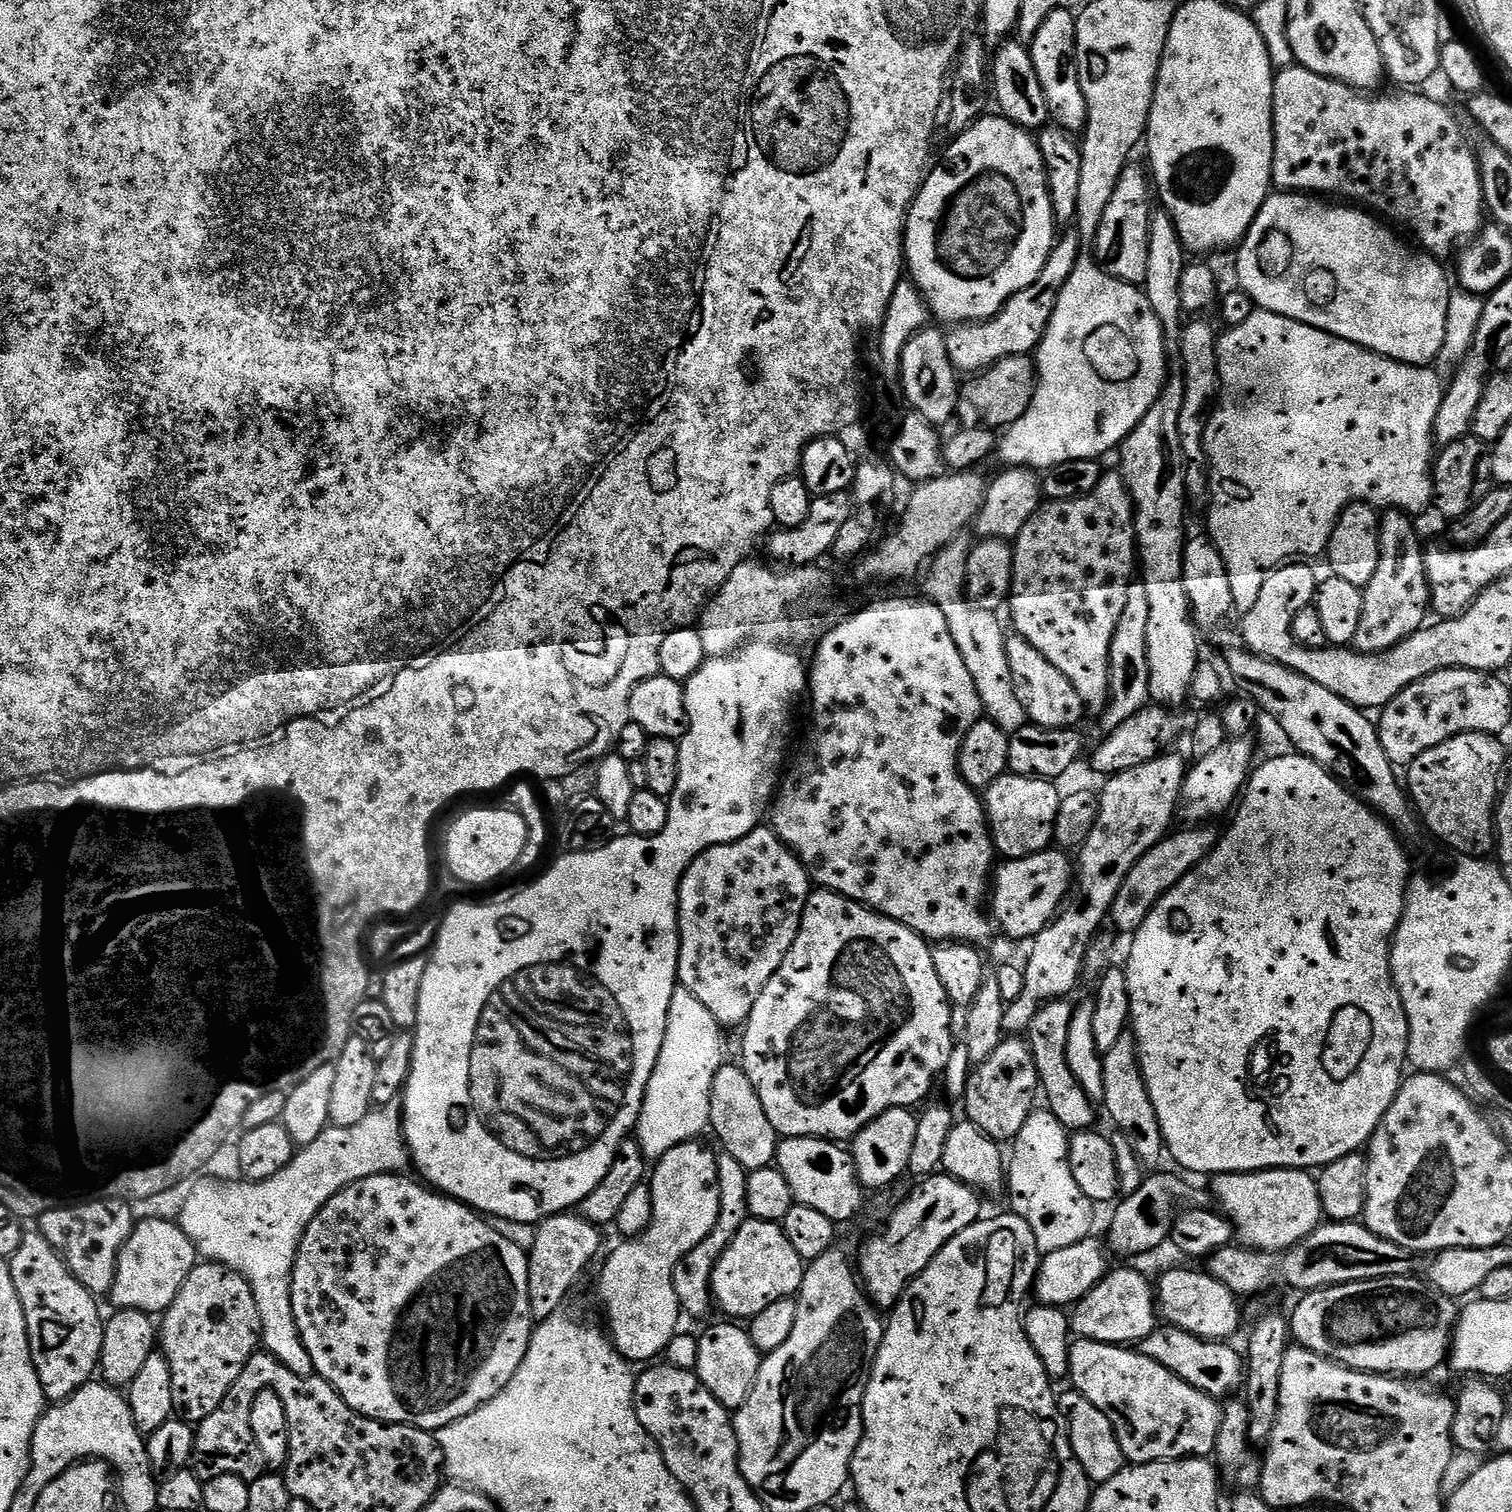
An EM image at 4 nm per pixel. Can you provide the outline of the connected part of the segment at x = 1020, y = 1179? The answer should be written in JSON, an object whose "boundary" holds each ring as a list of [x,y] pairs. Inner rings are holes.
{"boundary":[[[1033,1110],[1011,1145],[1012,1156],[1010,1152],[1006,1164],[1006,1193],[1012,1203],[1011,1211],[1034,1230],[1041,1254],[1066,1250],[1066,1246],[1074,1246],[1074,1242],[1082,1242],[1093,1235],[1094,1205],[1078,1190],[1078,1182],[1074,1182],[1068,1161],[1069,1139],[1069,1129],[1062,1127],[1052,1112]]]}

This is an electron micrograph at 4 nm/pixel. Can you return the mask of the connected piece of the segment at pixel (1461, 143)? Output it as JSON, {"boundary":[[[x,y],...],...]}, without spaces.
{"boundary":[[[1291,66],[1277,71],[1272,81],[1272,129],[1274,130],[1272,183],[1277,189],[1286,192],[1302,192],[1305,194],[1328,194],[1324,192],[1333,192],[1336,196],[1345,196],[1348,199],[1345,201],[1355,202],[1368,210],[1375,210],[1381,217],[1389,216],[1389,218],[1384,218],[1391,221],[1393,225],[1401,224],[1402,227],[1409,228],[1416,235],[1417,242],[1415,241],[1415,243],[1423,251],[1444,262],[1447,261],[1446,258],[1452,251],[1455,253],[1461,245],[1473,239],[1486,220],[1483,183],[1480,180],[1477,149],[1474,147],[1473,142],[1471,144],[1468,141],[1468,136],[1464,133],[1463,126],[1456,121],[1455,114],[1446,105],[1439,104],[1436,100],[1427,100],[1426,97],[1419,96],[1416,93],[1419,91],[1416,90],[1396,91],[1400,92],[1388,92],[1385,96],[1376,96],[1380,94],[1361,94],[1349,84],[1343,84],[1325,76],[1319,76],[1299,66]]]}

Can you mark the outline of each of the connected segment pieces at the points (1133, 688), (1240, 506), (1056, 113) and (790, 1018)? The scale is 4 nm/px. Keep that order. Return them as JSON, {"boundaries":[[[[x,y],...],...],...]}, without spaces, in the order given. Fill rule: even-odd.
{"boundaries":[[[[1133,579],[1126,590],[1126,607],[1114,638],[1110,642],[1110,662],[1108,663],[1108,703],[1102,709],[1105,729],[1117,728],[1126,718],[1140,711],[1149,703],[1148,695],[1148,651],[1146,650],[1146,629],[1150,627],[1150,598],[1146,594],[1143,579]]],[[[1257,310],[1250,314],[1250,318],[1246,318],[1246,322],[1229,327],[1227,331],[1216,342],[1222,395],[1204,430],[1204,447],[1210,469],[1210,501],[1212,500],[1212,505],[1208,508],[1207,531],[1212,543],[1216,545],[1223,575],[1230,582],[1232,607],[1237,613],[1243,614],[1254,610],[1254,602],[1258,602],[1258,594],[1262,594],[1262,586],[1273,570],[1293,558],[1312,558],[1308,556],[1316,556],[1319,552],[1321,555],[1327,549],[1334,526],[1349,504],[1406,506],[1409,513],[1417,514],[1416,512],[1423,510],[1424,504],[1433,503],[1434,422],[1438,418],[1446,388],[1443,383],[1427,384],[1420,373],[1423,371],[1418,370],[1415,364],[1399,364],[1397,360],[1388,360],[1377,352],[1359,348],[1357,344],[1345,340],[1337,340],[1335,336],[1314,326],[1306,326],[1282,314]]],[[[1067,7],[1055,8],[1042,22],[1042,30],[1034,38],[1030,46],[1034,70],[1038,70],[1038,82],[1042,82],[1042,90],[1046,90],[1046,102],[1051,119],[1060,127],[1073,134],[1083,133],[1088,122],[1088,107],[1082,94],[1082,86],[1078,82],[1074,57],[1076,55],[1076,16],[1068,13]]],[[[816,890],[806,902],[806,910],[802,914],[802,922],[794,938],[794,946],[790,946],[786,958],[782,958],[782,966],[778,966],[774,978],[770,978],[762,994],[758,994],[747,1021],[743,1025],[744,1061],[742,1061],[742,1067],[762,1102],[762,1110],[766,1110],[766,1118],[770,1118],[770,1126],[774,1126],[774,1130],[781,1137],[818,1136],[822,1140],[848,1142],[886,1110],[911,1109],[912,1104],[927,1098],[932,1083],[935,1080],[937,1083],[943,1077],[946,1062],[950,1062],[950,1054],[954,1047],[952,1011],[954,1011],[953,1005],[949,1001],[946,990],[942,990],[938,970],[934,970],[934,958],[929,941],[919,936],[914,930],[902,926],[897,920],[872,911],[861,901],[848,900],[836,892]]]]}

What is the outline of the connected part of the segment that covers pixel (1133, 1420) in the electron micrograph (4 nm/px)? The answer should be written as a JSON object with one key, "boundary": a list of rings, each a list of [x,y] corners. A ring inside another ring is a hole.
{"boundary":[[[1077,1339],[1070,1350],[1068,1375],[1071,1387],[1090,1398],[1090,1402],[1094,1402],[1094,1406],[1098,1406],[1098,1410],[1102,1410],[1102,1414],[1110,1418],[1118,1434],[1122,1454],[1129,1465],[1157,1464],[1159,1460],[1208,1458],[1215,1453],[1222,1415],[1221,1405],[1207,1392],[1190,1386],[1182,1378],[1166,1370],[1166,1366],[1143,1356],[1139,1350],[1118,1344]]]}

